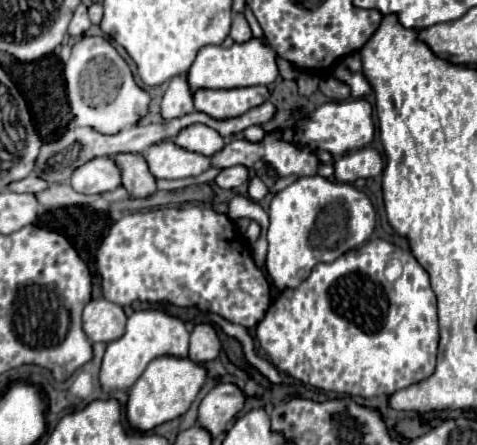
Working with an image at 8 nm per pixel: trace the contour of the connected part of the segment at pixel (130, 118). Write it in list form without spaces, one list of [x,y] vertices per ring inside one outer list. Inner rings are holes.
[[[85,35],[73,45],[65,65],[65,81],[71,113],[81,127],[89,125],[99,133],[113,135],[127,125],[135,125],[147,113],[149,95],[137,87],[127,63],[105,37]]]

